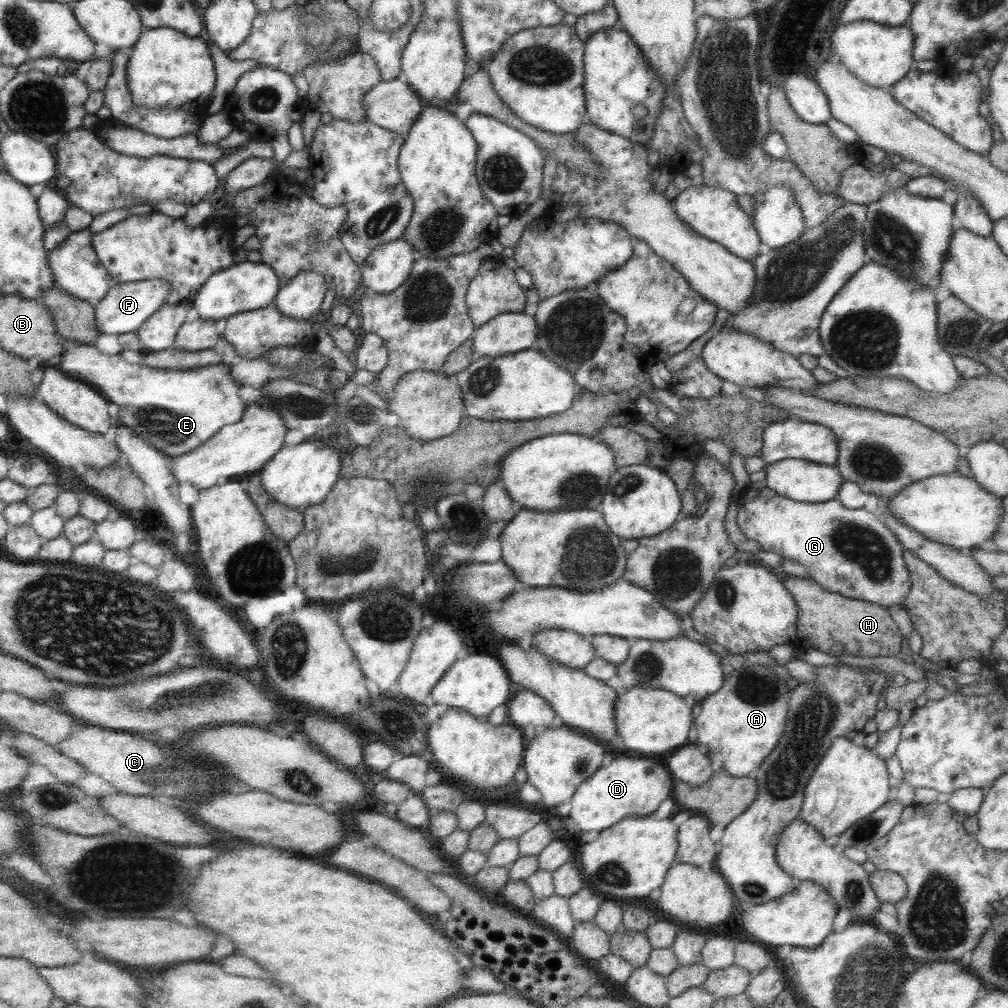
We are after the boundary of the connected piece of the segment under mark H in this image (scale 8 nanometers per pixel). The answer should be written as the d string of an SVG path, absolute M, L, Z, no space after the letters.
M781 575L788 592L792 594L798 605L797 638L804 642L816 642L812 646L826 650L832 654L852 654L852 656L899 656L901 641L903 640L898 625L890 617L887 607L871 602L844 598L840 594L832 594L824 590L816 581L808 578L798 578Z

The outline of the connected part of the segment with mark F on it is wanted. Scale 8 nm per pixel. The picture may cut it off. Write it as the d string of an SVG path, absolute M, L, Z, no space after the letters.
M162 279L112 283L106 296L94 305L95 321L99 332L118 335L136 332L140 325L163 305L169 293L169 284Z

